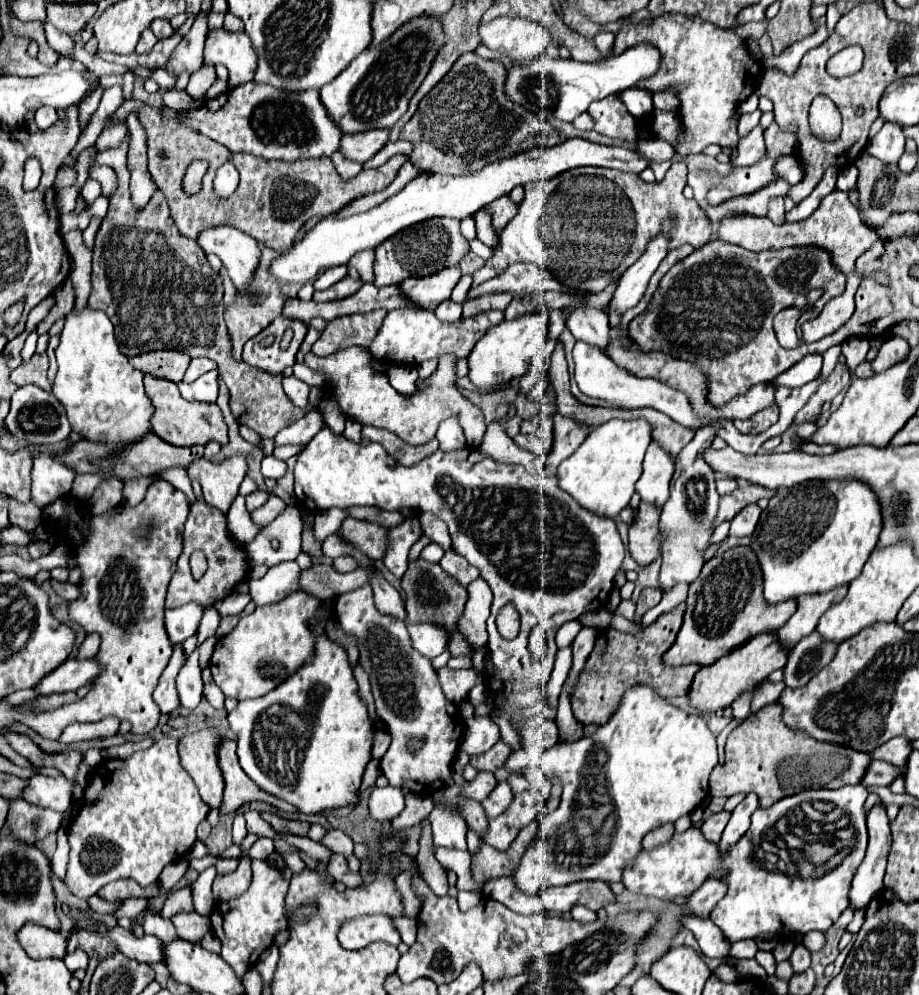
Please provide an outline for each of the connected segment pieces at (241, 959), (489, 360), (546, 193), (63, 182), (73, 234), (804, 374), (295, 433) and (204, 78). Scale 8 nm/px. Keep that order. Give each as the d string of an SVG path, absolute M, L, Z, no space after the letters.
M252 861L252 885L240 897L230 901L216 903L210 921L212 931L222 941L222 959L236 971L238 977L244 977L248 967L258 961L258 957L272 945L274 935L286 929L284 919L284 897L288 891L288 881L282 877L280 869L268 861Z
M544 305L534 313L524 313L512 321L498 323L474 345L468 357L470 363L468 379L476 387L494 389L502 383L512 381L514 377L522 377L528 371L532 357L538 353L538 349L544 347L546 337L548 337L548 309Z
M674 163L662 183L644 183L638 175L624 175L620 171L608 171L600 167L578 167L550 181L528 183L528 187L524 187L524 201L518 207L518 215L502 231L502 239L494 247L494 257L488 259L486 265L474 273L474 285L480 285L500 275L512 263L520 261L548 267L554 279L558 279L568 287L600 293L610 285L614 277L622 275L632 263L636 263L636 259L640 259L644 247L650 243L650 239L656 237L656 231L660 231L660 223L664 223L668 215L676 215L676 231L672 231L670 249L682 247L686 243L698 249L710 237L710 223L706 219L706 213L696 205L696 201L686 199L682 195L684 187L686 187L684 163Z
M75 166L68 169L59 169L57 171L55 181L54 181L54 188L55 190L59 190L64 186L72 186L76 183L77 173L75 170Z
M70 231L64 235L66 249L72 257L70 281L76 291L74 309L83 309L91 293L92 251L84 245L82 231Z
M806 355L792 371L786 371L780 375L780 379L774 379L774 385L786 385L786 387L802 387L816 379L822 369L822 355Z
M310 411L302 419L280 431L280 435L276 435L276 445L306 445L322 427L324 415L320 411Z
M203 65L198 71L190 76L188 87L188 95L194 99L206 100L208 88L217 80L215 67L213 65Z

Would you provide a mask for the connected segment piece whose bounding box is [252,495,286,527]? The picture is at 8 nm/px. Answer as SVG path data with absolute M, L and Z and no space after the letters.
M270 495L268 503L266 503L264 507L252 511L252 521L254 521L256 525L260 525L260 527L266 527L266 525L272 523L284 509L286 509L286 503L284 503L282 499L278 499L278 497Z

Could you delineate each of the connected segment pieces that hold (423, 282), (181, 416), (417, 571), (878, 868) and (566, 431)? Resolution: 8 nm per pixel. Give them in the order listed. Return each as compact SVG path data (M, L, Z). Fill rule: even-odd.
M448 267L424 279L406 279L404 283L400 283L400 289L410 299L416 299L416 303L424 303L426 309L436 309L440 301L450 299L450 293L460 281L460 277L460 267Z
M150 375L144 377L144 387L146 387L146 395L154 407L154 415L150 419L150 431L156 433L162 441L176 445L176 447L206 445L208 441L218 441L220 445L228 443L224 417L222 417L222 411L218 409L218 405L188 403L186 399L182 399L176 383L168 383L166 379L156 379Z
M422 557L416 559L416 561L410 561L408 563L408 571L402 577L400 587L402 587L404 597L406 597L406 605L404 607L406 607L406 613L408 613L408 617L406 617L408 623L424 623L424 621L440 623L440 627L444 627L448 631L448 635L452 635L452 643L448 643L448 651L454 657L456 655L472 653L472 647L456 631L456 621L462 617L468 593L452 577L444 575L444 571L442 571L440 565L428 563Z
M876 805L868 815L868 849L862 865L858 867L852 887L848 893L848 903L854 911L866 909L870 899L882 889L882 877L886 869L886 859L890 851L890 821L886 809Z
M560 413L554 415L554 449L544 461L546 475L556 475L558 465L568 459L580 445L582 441L590 435L592 427L586 427L574 419L568 419Z

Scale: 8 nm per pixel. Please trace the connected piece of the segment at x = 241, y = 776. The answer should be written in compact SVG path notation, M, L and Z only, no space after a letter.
M222 739L218 755L220 755L222 773L224 773L224 779L226 779L224 799L222 799L222 807L220 807L222 815L232 813L238 807L242 807L244 803L252 803L252 801L264 801L264 803L270 803L270 805L274 805L274 807L280 809L280 799L268 795L256 783L252 783L250 777L238 765L236 741Z

